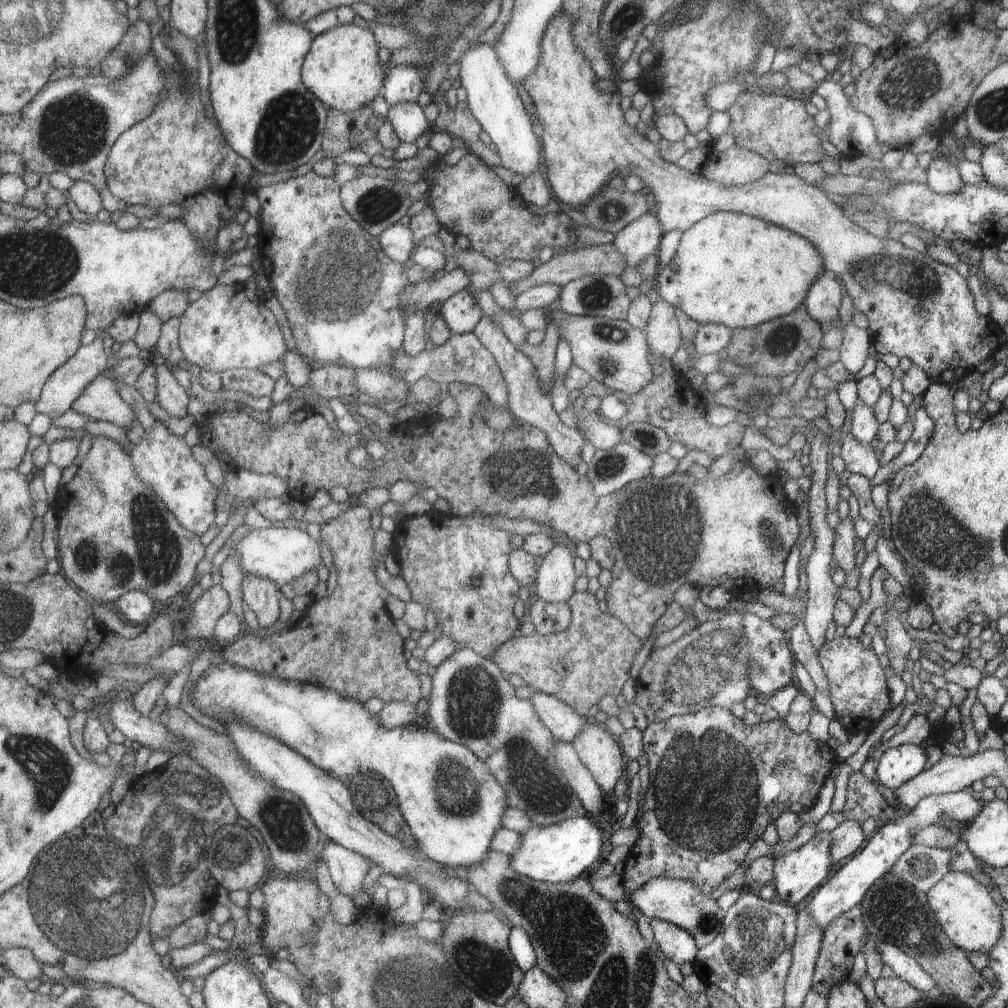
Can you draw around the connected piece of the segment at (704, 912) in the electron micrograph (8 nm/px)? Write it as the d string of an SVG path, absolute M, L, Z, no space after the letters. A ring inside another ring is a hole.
M672 877L650 879L642 888L634 890L627 900L638 915L669 922L687 929L695 937L699 947L710 944L723 931L724 912L718 908L716 900L704 893L699 885L689 880Z

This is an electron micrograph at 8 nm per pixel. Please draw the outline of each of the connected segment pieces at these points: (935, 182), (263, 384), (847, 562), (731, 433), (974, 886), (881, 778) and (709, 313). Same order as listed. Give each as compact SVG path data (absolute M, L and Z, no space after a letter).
M936 153L934 160L926 169L926 184L936 193L952 194L952 192L960 192L965 183L957 165Z
M232 369L221 373L222 387L245 392L257 399L271 396L275 390L275 381L258 369Z
M851 516L846 520L841 520L835 532L835 546L833 548L833 556L836 558L838 567L841 568L846 575L852 573L856 568L856 543L857 535L855 534L855 526L852 523Z
M653 359L652 368L653 380L637 394L624 396L593 380L577 394L587 398L614 395L617 399L620 398L620 401L622 400L628 412L620 420L608 420L608 424L612 427L622 430L631 423L647 423L663 429L672 441L680 441L688 450L697 449L707 452L713 460L721 458L740 446L747 428L737 421L724 427L710 425L705 420L706 405L701 392L694 391L684 374L674 370L670 359Z
M952 871L943 876L927 892L932 912L946 936L958 948L968 952L989 952L1002 936L1002 909L994 902L987 886L970 874Z
M904 744L884 752L876 768L878 782L893 791L928 770L927 752L920 746Z
M718 211L682 233L674 260L656 275L661 300L683 311L700 325L715 323L732 330L779 319L805 304L812 284L826 272L824 256L808 238L758 217Z

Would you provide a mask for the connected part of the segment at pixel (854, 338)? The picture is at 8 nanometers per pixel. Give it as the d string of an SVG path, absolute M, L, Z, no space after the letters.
M853 323L846 324L843 330L844 341L839 350L841 362L851 375L856 375L864 366L870 355L871 334L867 329L859 328Z

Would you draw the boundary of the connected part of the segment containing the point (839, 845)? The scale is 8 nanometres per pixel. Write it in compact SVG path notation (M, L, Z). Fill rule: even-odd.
M846 818L840 826L830 832L830 836L832 864L840 862L846 856L856 854L866 842L866 834L862 830L862 824Z

